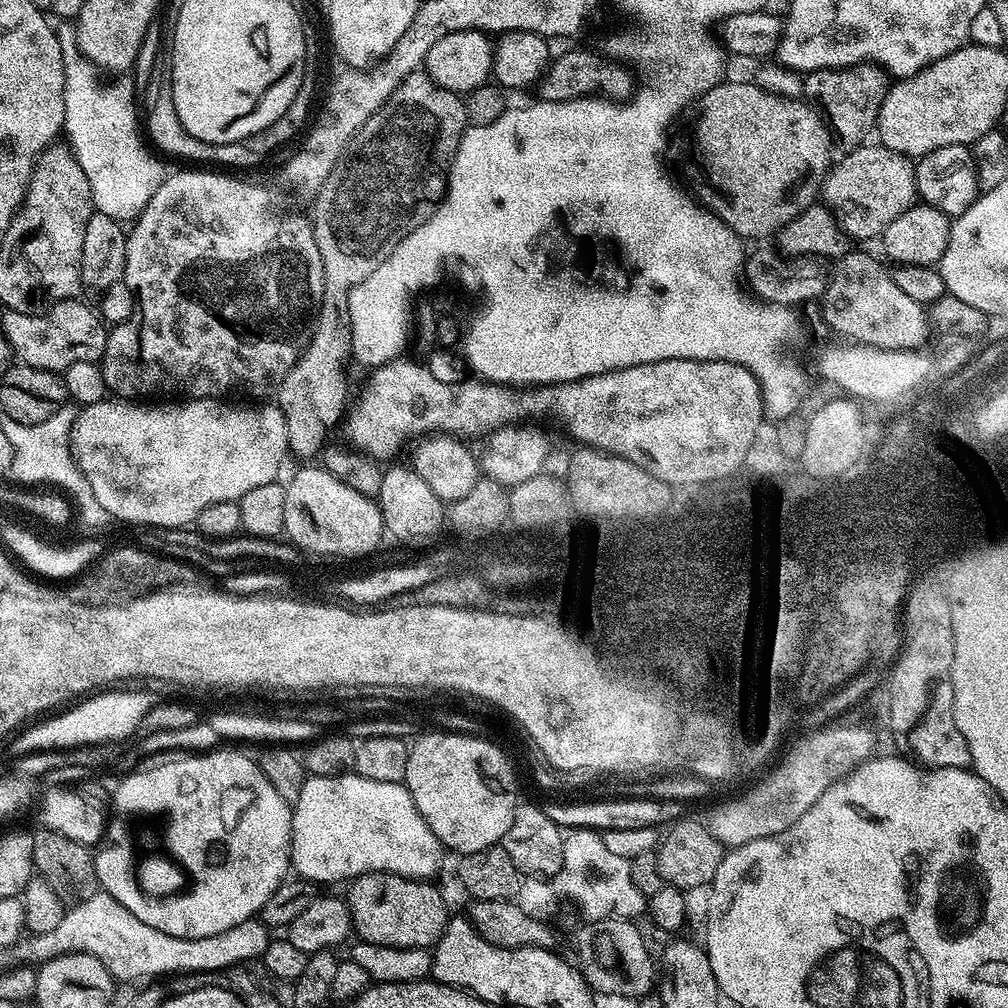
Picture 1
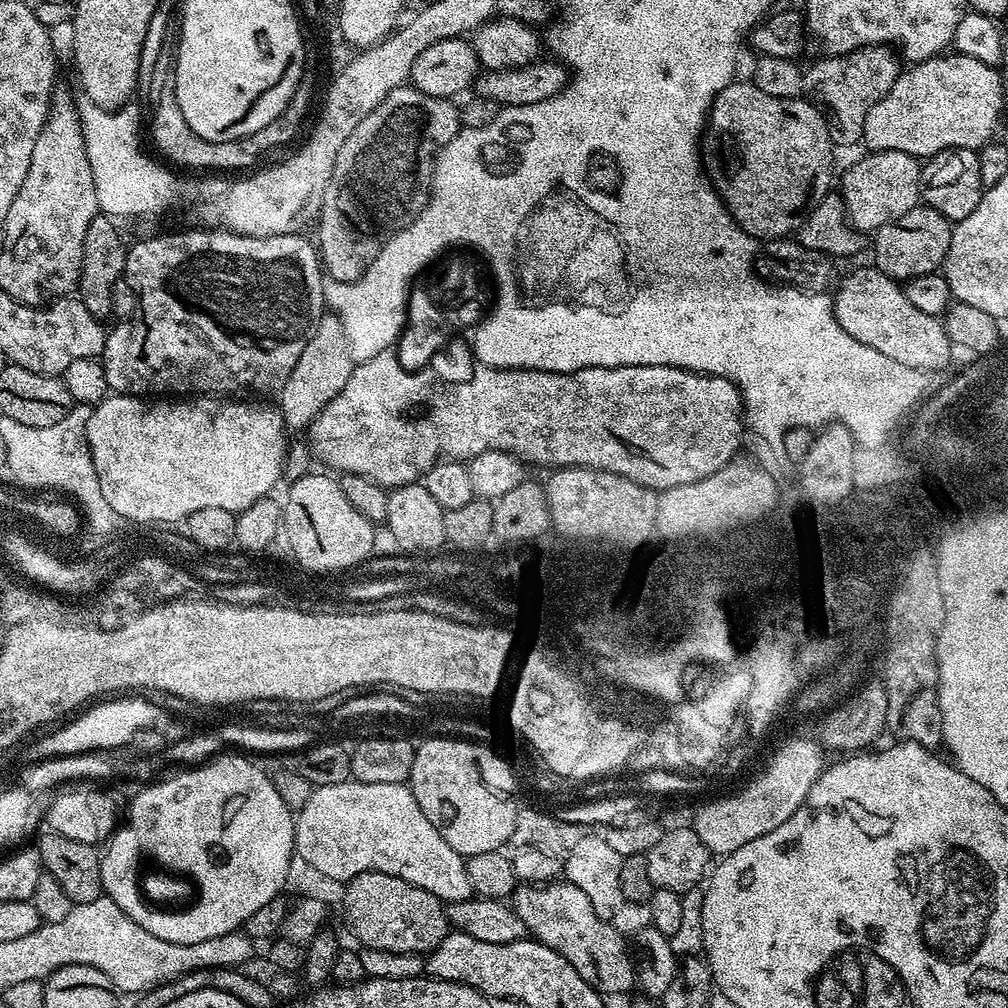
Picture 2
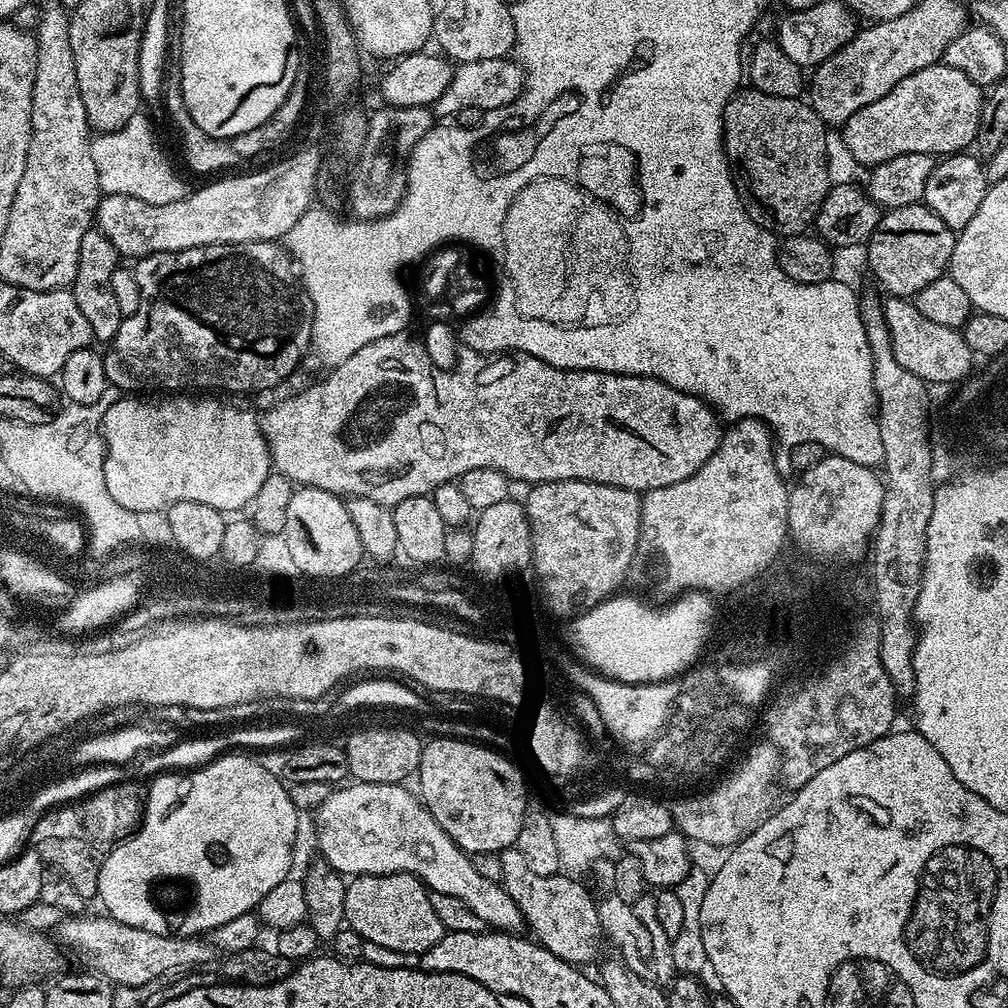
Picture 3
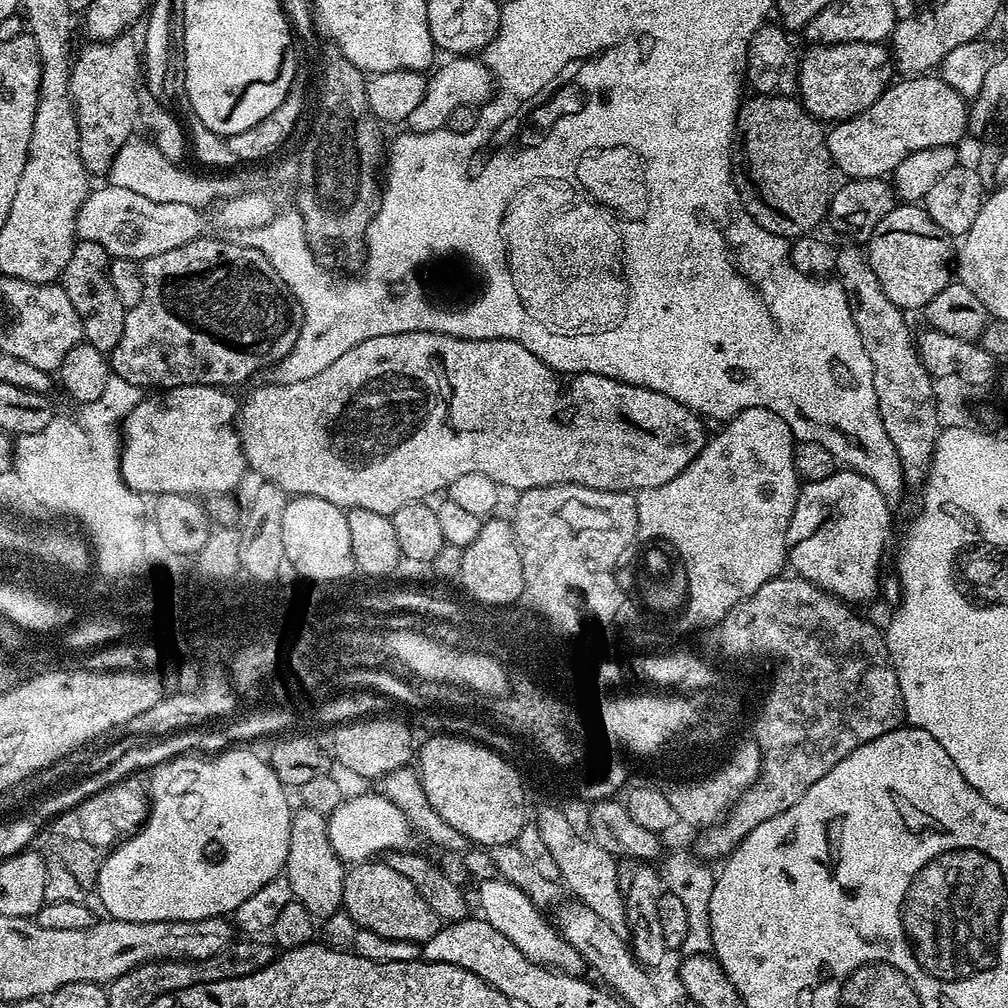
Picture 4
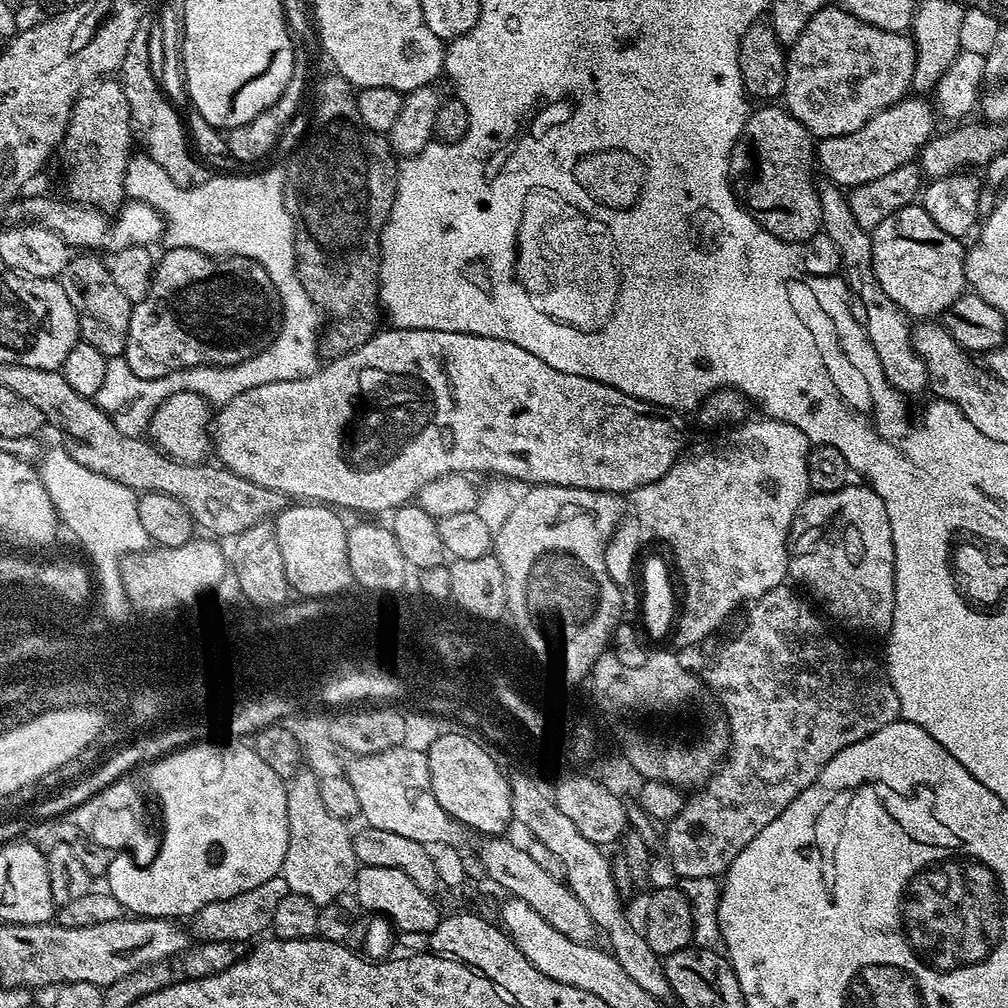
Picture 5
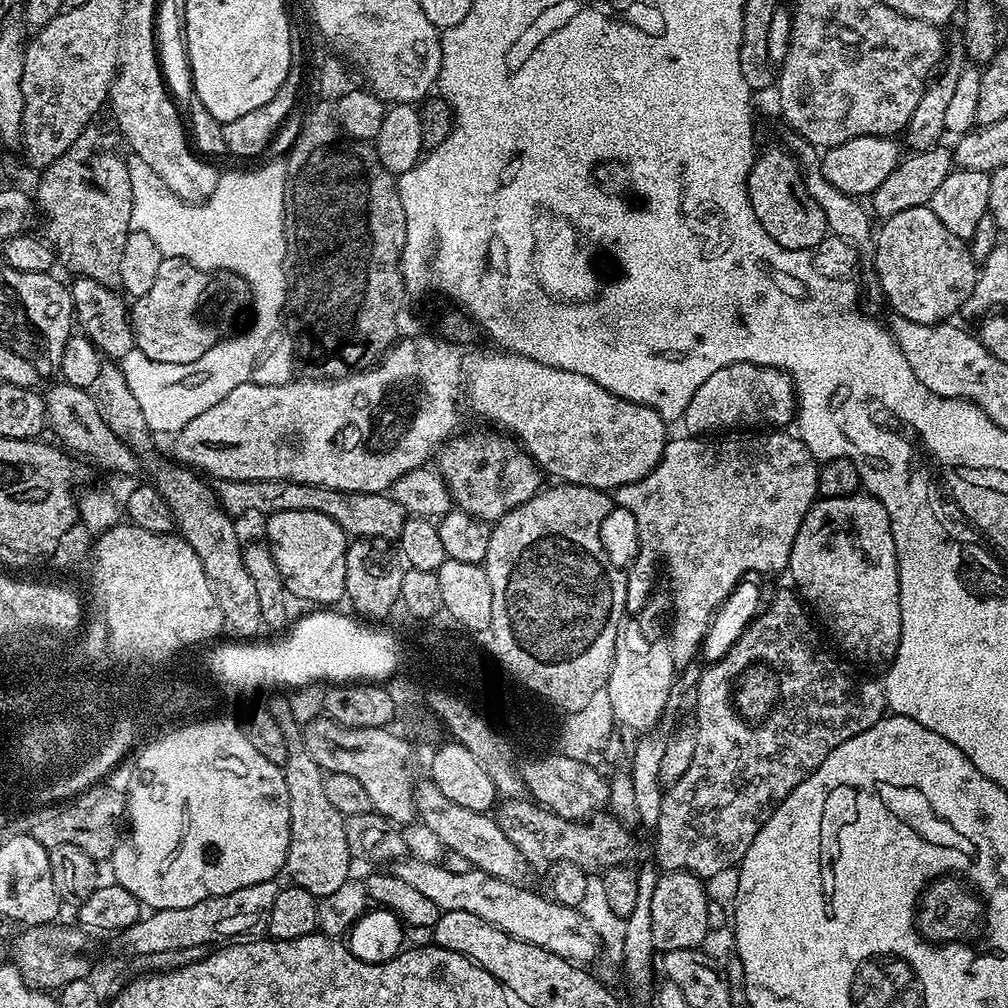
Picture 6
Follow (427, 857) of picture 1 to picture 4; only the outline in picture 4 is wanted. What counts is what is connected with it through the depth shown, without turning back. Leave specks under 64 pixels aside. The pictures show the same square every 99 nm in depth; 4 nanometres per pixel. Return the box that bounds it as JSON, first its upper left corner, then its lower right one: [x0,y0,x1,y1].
[327,794,586,976]

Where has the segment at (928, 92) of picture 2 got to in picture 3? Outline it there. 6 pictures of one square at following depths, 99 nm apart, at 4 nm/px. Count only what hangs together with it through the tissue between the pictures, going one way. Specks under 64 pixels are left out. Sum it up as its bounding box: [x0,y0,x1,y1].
[842,62,985,166]

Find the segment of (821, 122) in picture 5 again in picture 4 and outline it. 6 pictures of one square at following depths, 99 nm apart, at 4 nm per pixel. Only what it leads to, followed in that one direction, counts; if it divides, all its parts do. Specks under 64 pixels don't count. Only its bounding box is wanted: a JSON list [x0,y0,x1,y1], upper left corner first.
[798,42,894,122]

